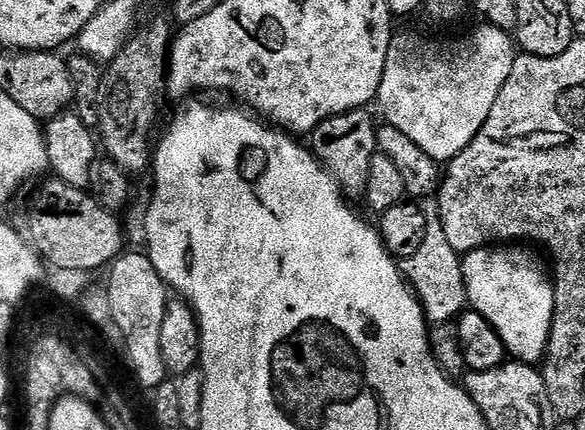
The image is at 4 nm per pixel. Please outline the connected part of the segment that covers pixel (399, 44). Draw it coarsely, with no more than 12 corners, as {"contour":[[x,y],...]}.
{"contour":[[479,24],[442,50],[392,37],[377,106],[450,163],[479,135],[517,57]]}

